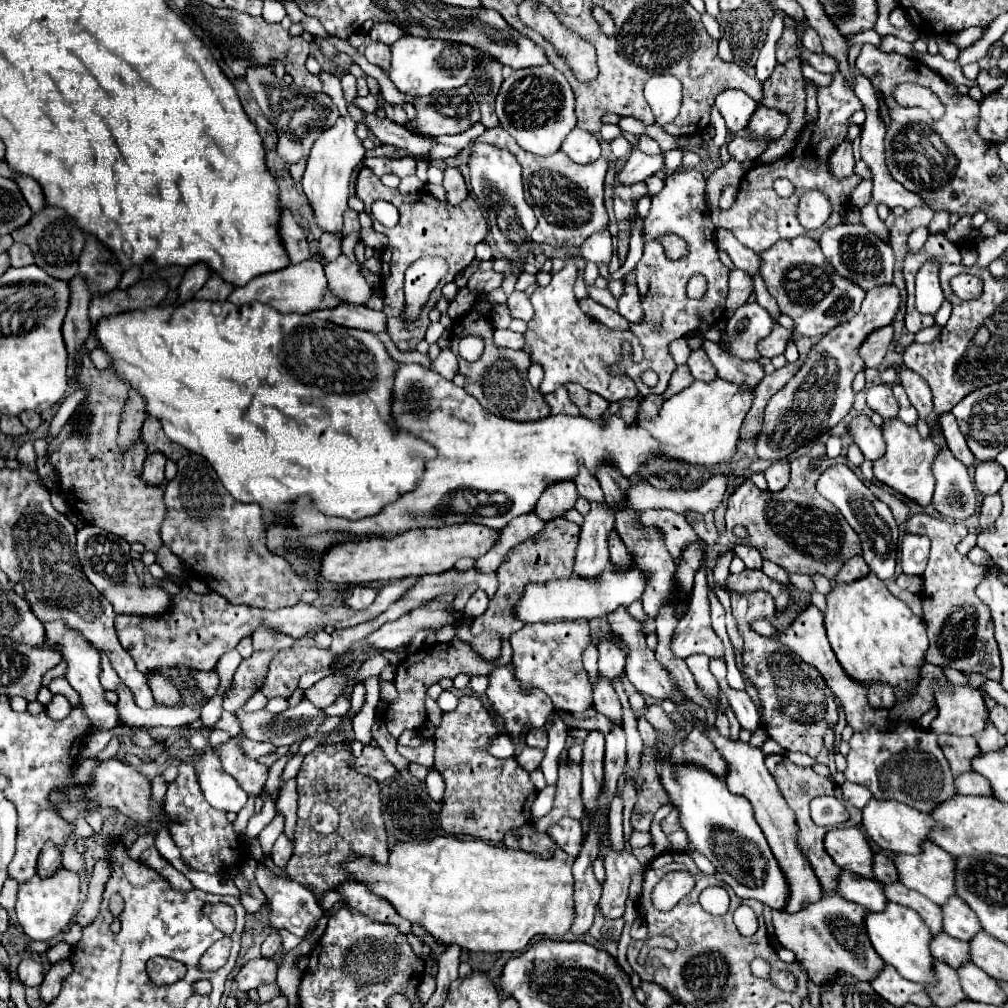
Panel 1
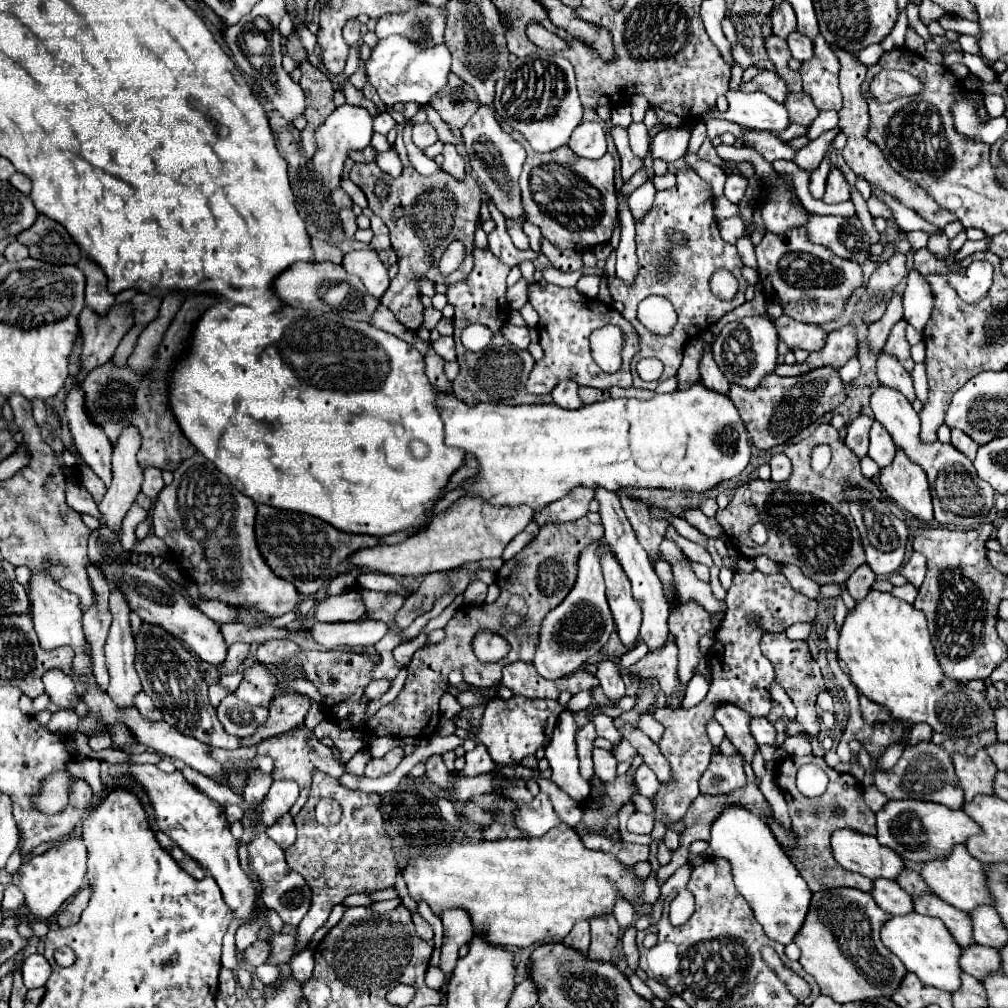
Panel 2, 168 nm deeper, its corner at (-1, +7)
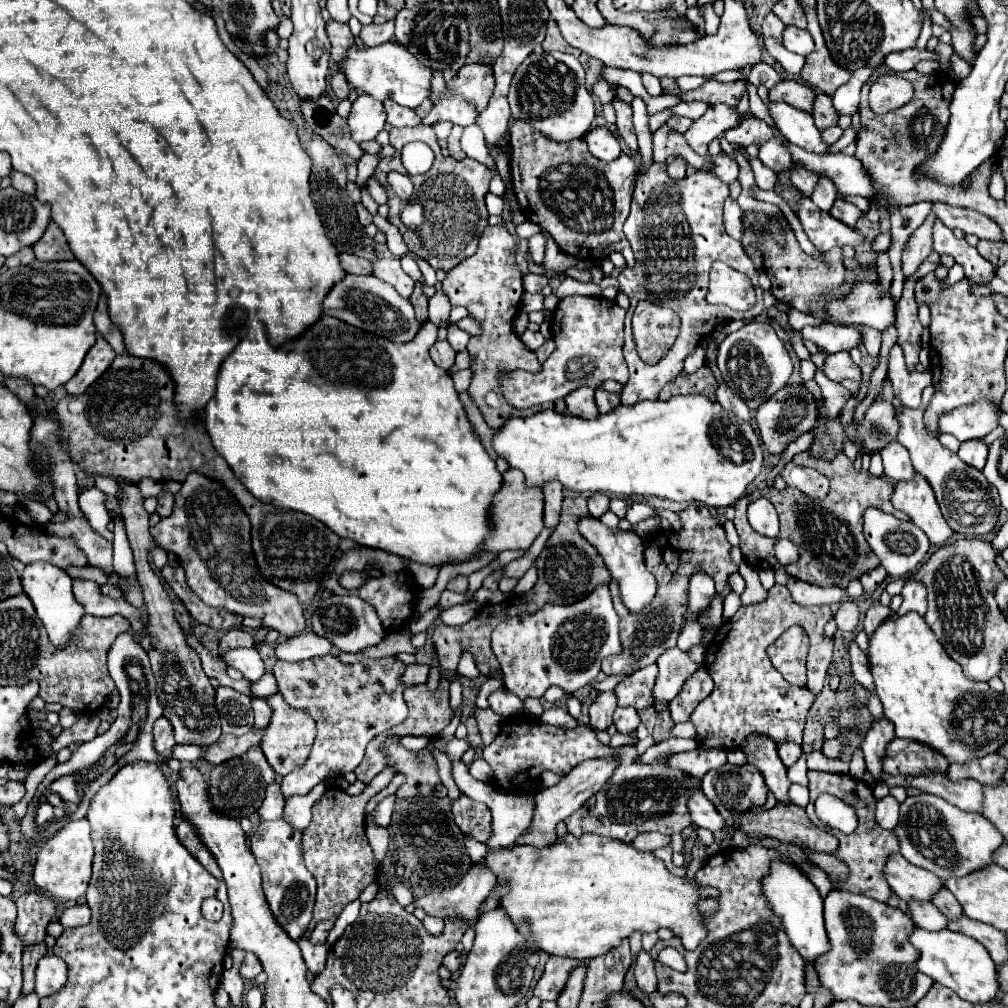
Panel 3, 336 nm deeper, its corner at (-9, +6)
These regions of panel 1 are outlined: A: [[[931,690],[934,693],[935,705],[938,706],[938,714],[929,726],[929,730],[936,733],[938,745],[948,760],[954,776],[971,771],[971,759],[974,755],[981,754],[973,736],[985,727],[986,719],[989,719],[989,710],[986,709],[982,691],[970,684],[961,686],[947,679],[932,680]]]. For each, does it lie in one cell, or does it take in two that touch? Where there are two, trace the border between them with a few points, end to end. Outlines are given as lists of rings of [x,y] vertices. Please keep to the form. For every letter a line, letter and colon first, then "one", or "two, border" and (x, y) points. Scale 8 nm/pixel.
A: two, border (937, 735), (944, 732), (970, 735), (972, 737)

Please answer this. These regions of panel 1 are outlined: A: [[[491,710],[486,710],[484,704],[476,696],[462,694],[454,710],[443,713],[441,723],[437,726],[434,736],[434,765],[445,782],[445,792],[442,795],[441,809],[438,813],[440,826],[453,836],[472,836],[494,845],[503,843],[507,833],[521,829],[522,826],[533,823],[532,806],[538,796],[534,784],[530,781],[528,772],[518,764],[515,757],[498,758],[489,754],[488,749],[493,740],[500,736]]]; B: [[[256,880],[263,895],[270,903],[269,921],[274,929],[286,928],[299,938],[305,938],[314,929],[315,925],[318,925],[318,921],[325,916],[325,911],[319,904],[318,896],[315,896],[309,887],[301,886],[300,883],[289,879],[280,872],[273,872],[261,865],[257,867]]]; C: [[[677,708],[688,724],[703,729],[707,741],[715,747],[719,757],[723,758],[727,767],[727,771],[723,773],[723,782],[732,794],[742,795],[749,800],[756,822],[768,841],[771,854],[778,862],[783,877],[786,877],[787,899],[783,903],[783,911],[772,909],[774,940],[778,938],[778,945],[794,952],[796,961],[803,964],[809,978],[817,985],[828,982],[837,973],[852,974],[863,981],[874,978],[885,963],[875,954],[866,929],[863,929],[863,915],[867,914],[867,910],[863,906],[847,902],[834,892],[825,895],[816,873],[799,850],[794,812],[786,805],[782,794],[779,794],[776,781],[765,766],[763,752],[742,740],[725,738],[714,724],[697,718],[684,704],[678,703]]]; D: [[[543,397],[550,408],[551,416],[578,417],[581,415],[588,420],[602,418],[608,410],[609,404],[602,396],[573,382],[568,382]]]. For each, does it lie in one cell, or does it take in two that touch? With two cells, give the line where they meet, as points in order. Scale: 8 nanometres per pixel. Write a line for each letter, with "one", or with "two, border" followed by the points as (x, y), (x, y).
A: one
B: one
C: two, border (825, 897), (815, 902), (810, 902), (797, 911), (783, 911)
D: two, border (565, 385), (564, 387), (569, 399), (580, 414)

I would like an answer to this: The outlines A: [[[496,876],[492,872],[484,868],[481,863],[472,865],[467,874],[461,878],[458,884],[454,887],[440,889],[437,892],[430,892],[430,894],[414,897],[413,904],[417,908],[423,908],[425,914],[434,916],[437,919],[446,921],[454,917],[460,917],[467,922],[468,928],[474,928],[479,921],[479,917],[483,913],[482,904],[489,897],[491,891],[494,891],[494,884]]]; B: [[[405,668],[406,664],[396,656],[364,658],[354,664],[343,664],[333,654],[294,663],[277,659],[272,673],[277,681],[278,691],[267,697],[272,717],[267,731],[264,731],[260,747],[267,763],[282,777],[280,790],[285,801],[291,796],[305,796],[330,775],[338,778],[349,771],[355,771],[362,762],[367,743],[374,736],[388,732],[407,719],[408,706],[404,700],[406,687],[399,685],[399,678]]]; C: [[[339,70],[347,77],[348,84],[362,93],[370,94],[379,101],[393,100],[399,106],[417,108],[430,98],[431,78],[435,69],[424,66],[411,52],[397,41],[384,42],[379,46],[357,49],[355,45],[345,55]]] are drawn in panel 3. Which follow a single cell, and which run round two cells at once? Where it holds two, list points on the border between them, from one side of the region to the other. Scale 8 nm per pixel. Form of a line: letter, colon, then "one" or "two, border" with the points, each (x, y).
A: one
B: two, border (278, 690), (288, 705), (304, 709), (315, 722), (309, 755), (301, 765), (282, 777)
C: one

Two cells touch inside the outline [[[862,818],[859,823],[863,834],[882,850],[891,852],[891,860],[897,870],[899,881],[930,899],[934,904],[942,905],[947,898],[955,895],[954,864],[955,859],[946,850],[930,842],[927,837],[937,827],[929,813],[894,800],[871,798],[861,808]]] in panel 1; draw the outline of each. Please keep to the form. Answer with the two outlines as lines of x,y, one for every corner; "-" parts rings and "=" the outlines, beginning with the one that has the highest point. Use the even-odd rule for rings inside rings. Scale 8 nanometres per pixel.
871,798
861,808
862,818
859,823
863,834
882,850
891,853
918,854
920,845
927,840
929,832
937,827
929,813
920,812
915,808
894,800
878,800
=
928,839
922,842
918,854
892,853
891,860
897,870
899,881
930,899
934,904
942,905
947,898
955,895
954,864
955,859
946,850
930,842

